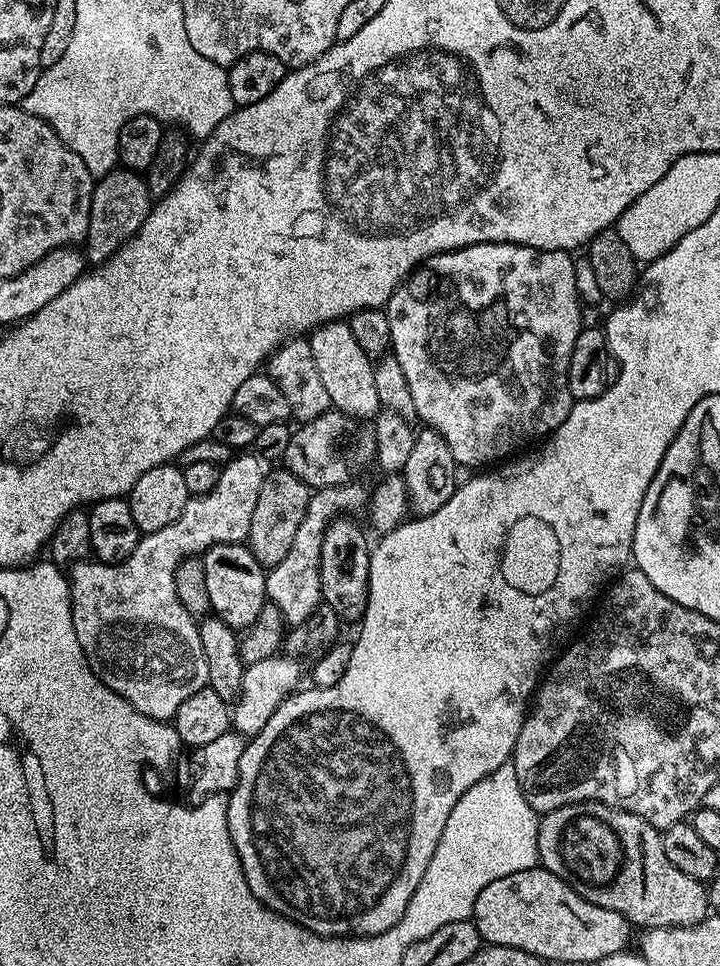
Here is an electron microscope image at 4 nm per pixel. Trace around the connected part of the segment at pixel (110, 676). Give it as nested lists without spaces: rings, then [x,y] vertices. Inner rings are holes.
[[[233,455],[231,460],[220,468],[220,477],[218,478],[218,482],[214,482],[214,490],[210,490],[201,496],[194,496],[188,499],[186,502],[186,510],[182,510],[182,514],[178,514],[178,518],[174,522],[170,522],[170,526],[162,526],[162,530],[154,530],[153,532],[141,535],[138,546],[123,562],[118,564],[80,562],[71,569],[72,621],[74,622],[74,630],[78,634],[78,642],[82,646],[82,650],[88,659],[88,665],[90,665],[93,674],[101,682],[106,686],[110,686],[110,690],[114,690],[122,698],[126,698],[126,702],[130,702],[130,706],[134,706],[134,710],[146,714],[152,720],[171,721],[176,715],[178,706],[182,706],[182,702],[186,702],[186,698],[190,698],[190,694],[196,694],[198,690],[208,687],[206,654],[202,654],[200,626],[194,617],[185,610],[182,602],[178,602],[178,594],[174,594],[174,570],[178,566],[178,562],[182,562],[188,556],[200,556],[214,544],[243,544],[247,541],[248,531],[250,530],[250,518],[254,518],[254,505],[258,502],[258,490],[262,490],[262,482],[266,475],[266,468],[263,468],[263,466],[265,467],[259,455]]]

